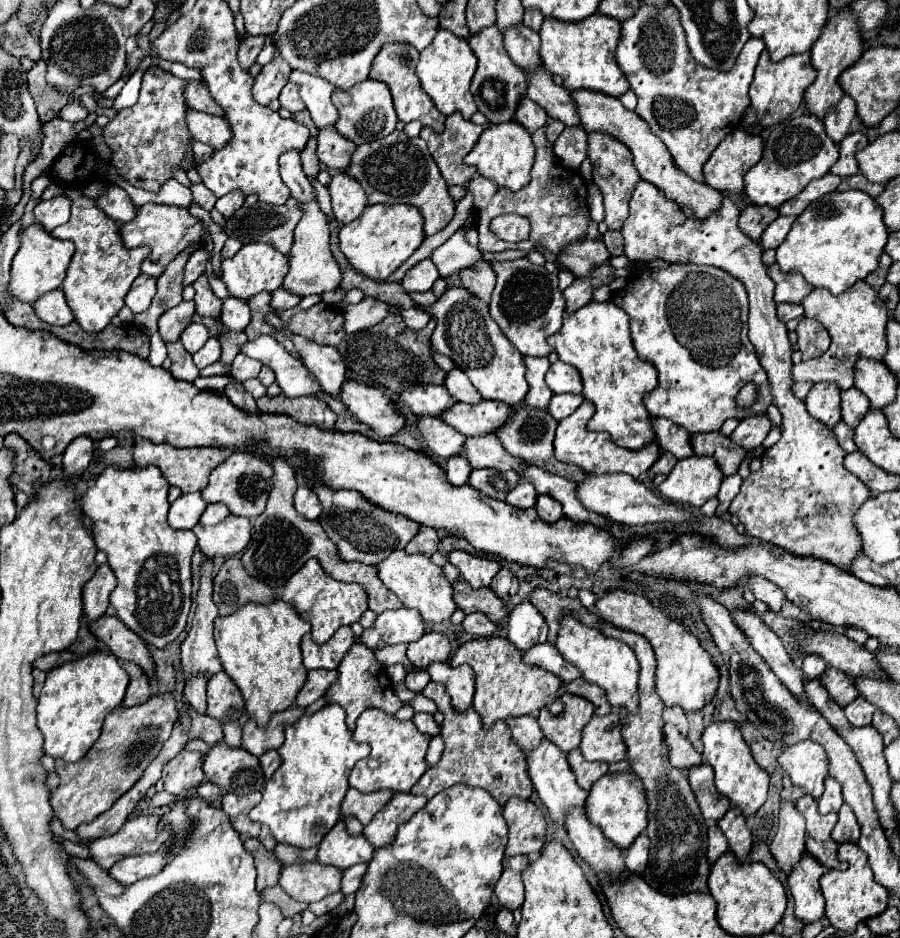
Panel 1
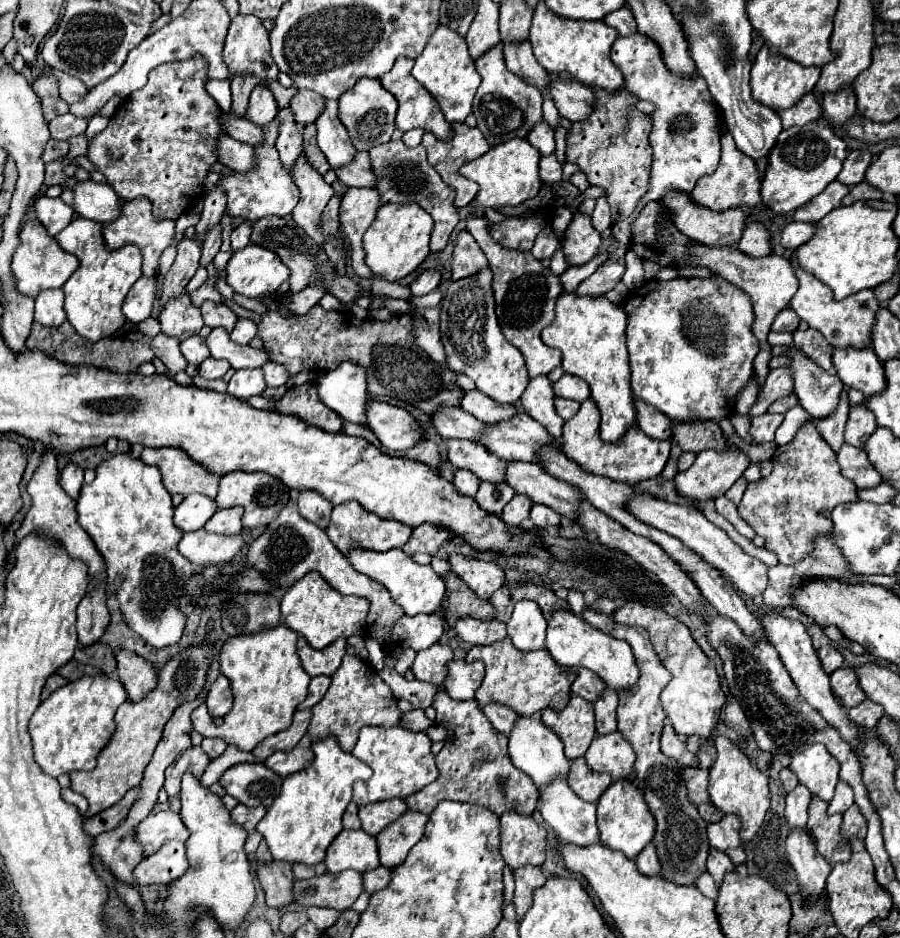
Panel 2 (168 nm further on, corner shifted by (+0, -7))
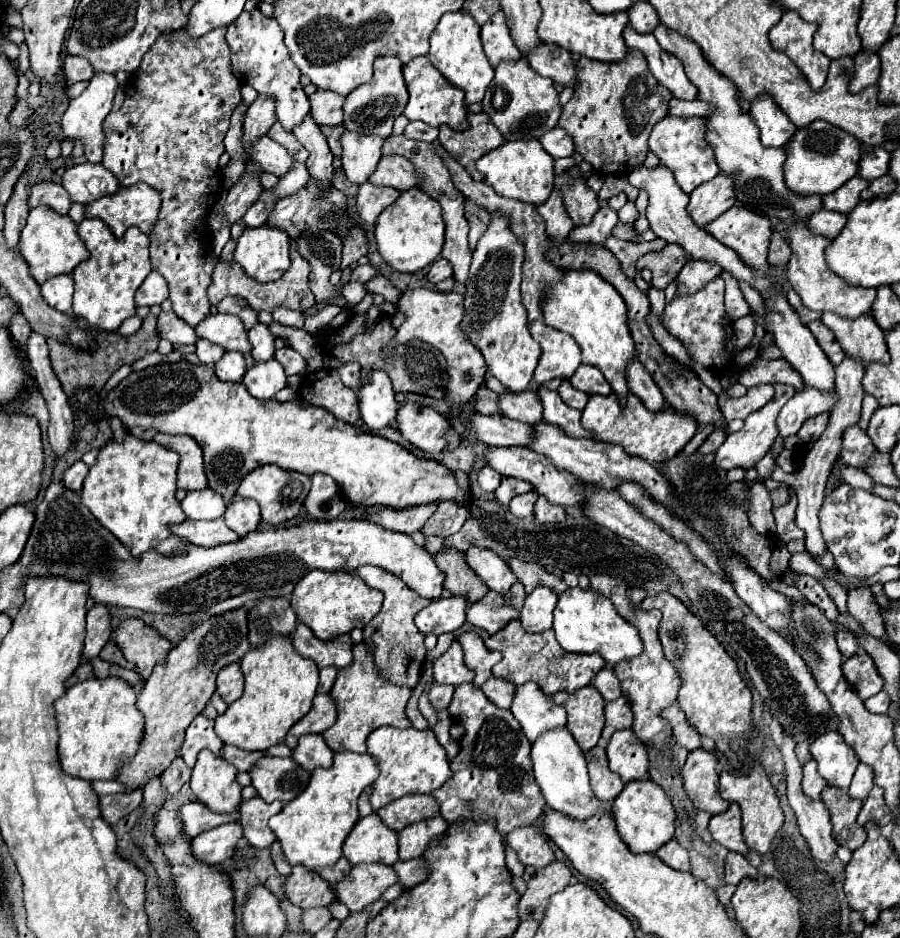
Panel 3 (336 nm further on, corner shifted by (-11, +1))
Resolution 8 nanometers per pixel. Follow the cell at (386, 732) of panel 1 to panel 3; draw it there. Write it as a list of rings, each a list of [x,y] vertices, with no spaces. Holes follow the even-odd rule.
[[[380,727],[368,737],[368,753],[374,755],[380,765],[380,777],[374,781],[370,793],[370,805],[374,811],[408,793],[432,793],[434,789],[442,787],[446,779],[450,779],[448,755],[432,729],[418,731],[414,727]]]

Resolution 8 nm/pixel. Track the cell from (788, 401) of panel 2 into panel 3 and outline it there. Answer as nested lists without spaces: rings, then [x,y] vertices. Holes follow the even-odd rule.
[[[774,385],[776,389],[776,395],[770,403],[766,403],[762,409],[758,409],[756,413],[748,415],[746,421],[744,421],[744,427],[738,431],[738,433],[730,433],[726,437],[726,441],[718,447],[716,451],[716,457],[714,457],[714,463],[716,467],[724,469],[724,471],[730,471],[730,469],[752,469],[770,449],[770,445],[774,443],[774,439],[778,437],[778,429],[776,429],[776,417],[780,413],[780,409],[786,405],[786,401],[796,393],[794,387],[788,387],[788,385]]]

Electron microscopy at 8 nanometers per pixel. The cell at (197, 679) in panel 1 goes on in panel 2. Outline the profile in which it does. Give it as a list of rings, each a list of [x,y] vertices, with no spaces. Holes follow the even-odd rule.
[[[277,625],[273,631],[261,631],[257,635],[231,637],[221,647],[219,663],[221,673],[233,683],[233,709],[223,717],[221,727],[217,727],[211,721],[207,707],[199,705],[191,714],[193,729],[203,737],[223,739],[227,745],[235,745],[241,751],[253,751],[265,737],[287,729],[297,705],[307,697],[311,681],[299,663],[295,641],[297,633],[285,625]]]

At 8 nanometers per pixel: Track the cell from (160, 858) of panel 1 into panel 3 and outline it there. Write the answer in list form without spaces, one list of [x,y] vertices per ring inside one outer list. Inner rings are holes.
[[[226,823],[220,827],[214,827],[210,831],[204,831],[198,837],[190,839],[192,855],[206,865],[222,865],[230,859],[232,849],[242,839],[242,827],[240,823]]]

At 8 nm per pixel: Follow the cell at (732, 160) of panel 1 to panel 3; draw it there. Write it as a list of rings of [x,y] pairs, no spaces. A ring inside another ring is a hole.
[[[736,173],[732,175],[716,175],[712,181],[696,187],[690,193],[690,203],[688,203],[688,213],[694,219],[696,225],[704,227],[704,223],[710,223],[736,203],[736,193],[734,193],[734,181]]]

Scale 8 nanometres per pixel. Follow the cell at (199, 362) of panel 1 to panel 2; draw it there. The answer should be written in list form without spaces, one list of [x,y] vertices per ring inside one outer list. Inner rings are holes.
[[[205,359],[201,365],[199,365],[199,375],[203,379],[223,379],[223,375],[229,371],[229,363],[221,361],[221,359]]]

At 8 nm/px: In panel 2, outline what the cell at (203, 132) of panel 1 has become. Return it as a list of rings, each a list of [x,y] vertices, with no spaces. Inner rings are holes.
[[[219,135],[217,139],[217,159],[219,163],[223,163],[225,167],[233,169],[233,171],[253,171],[255,167],[255,149],[247,143],[241,141],[233,141],[229,139],[229,135]]]

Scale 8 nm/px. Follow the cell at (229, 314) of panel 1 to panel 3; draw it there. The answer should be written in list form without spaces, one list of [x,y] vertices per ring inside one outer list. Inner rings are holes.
[[[258,323],[256,327],[252,327],[248,331],[250,343],[252,343],[252,359],[254,361],[268,361],[274,357],[274,335],[270,333],[270,329],[262,323]]]

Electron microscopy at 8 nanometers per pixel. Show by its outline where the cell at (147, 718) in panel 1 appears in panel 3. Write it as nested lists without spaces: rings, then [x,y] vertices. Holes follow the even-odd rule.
[[[234,609],[234,611],[228,611],[224,615],[214,615],[210,617],[208,621],[200,623],[194,631],[190,631],[170,653],[168,653],[168,659],[164,665],[158,665],[154,669],[154,673],[150,675],[150,679],[144,683],[140,695],[138,695],[138,701],[136,701],[136,707],[138,711],[144,715],[144,737],[140,741],[140,747],[136,751],[136,755],[126,763],[126,765],[120,765],[118,769],[118,775],[116,775],[116,781],[120,781],[126,789],[138,789],[142,787],[144,783],[148,783],[148,779],[152,779],[154,775],[160,775],[180,753],[180,745],[184,741],[184,731],[186,727],[192,723],[192,719],[196,715],[202,713],[202,709],[206,707],[206,703],[210,701],[212,693],[216,691],[216,675],[220,669],[224,669],[226,665],[234,663],[234,661],[240,661],[242,655],[250,649],[250,643],[248,643],[248,627],[246,627],[246,609]]]

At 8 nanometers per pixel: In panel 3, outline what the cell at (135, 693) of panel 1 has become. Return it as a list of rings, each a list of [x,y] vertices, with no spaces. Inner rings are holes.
[[[138,619],[122,621],[114,631],[114,641],[122,649],[124,657],[136,665],[136,671],[144,681],[152,675],[156,665],[164,663],[172,649],[168,639]]]

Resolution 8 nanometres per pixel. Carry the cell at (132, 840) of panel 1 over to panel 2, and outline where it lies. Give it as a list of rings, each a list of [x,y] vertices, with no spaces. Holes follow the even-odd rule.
[[[161,811],[139,823],[135,839],[145,847],[145,855],[153,855],[165,841],[187,841],[189,829],[183,825],[179,813]]]

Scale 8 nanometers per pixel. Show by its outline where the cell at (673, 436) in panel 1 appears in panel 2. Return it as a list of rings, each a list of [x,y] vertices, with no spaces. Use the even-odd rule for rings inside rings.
[[[635,397],[635,411],[637,425],[641,431],[645,431],[653,439],[671,439],[673,435],[671,419],[657,411],[657,407],[649,407],[649,403],[643,403],[641,399]]]

